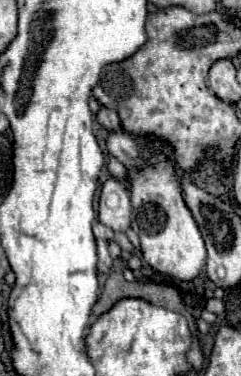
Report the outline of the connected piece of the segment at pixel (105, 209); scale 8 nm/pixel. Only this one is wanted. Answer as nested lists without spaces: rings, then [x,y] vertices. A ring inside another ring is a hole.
[[[110,177],[100,191],[100,207],[98,207],[98,219],[106,227],[114,231],[126,231],[130,227],[130,195],[126,187]]]

